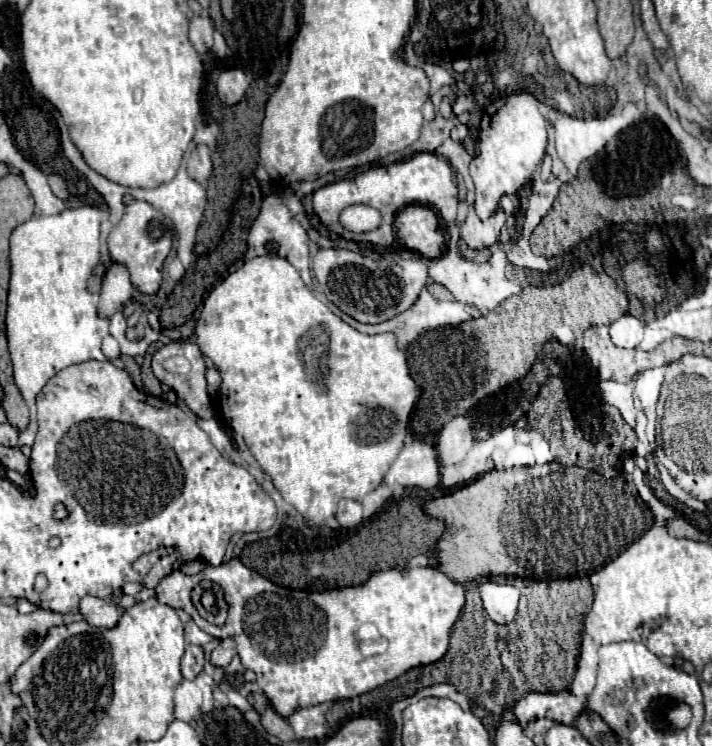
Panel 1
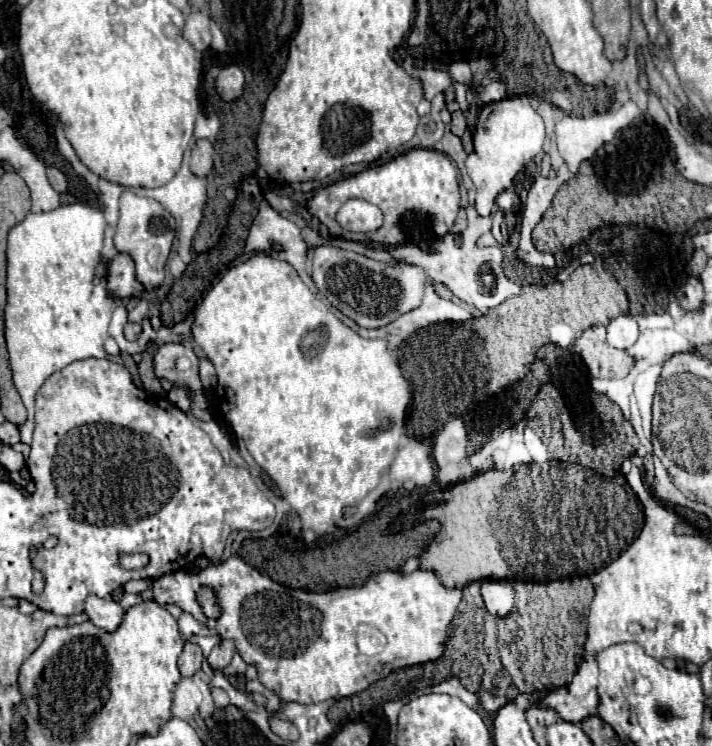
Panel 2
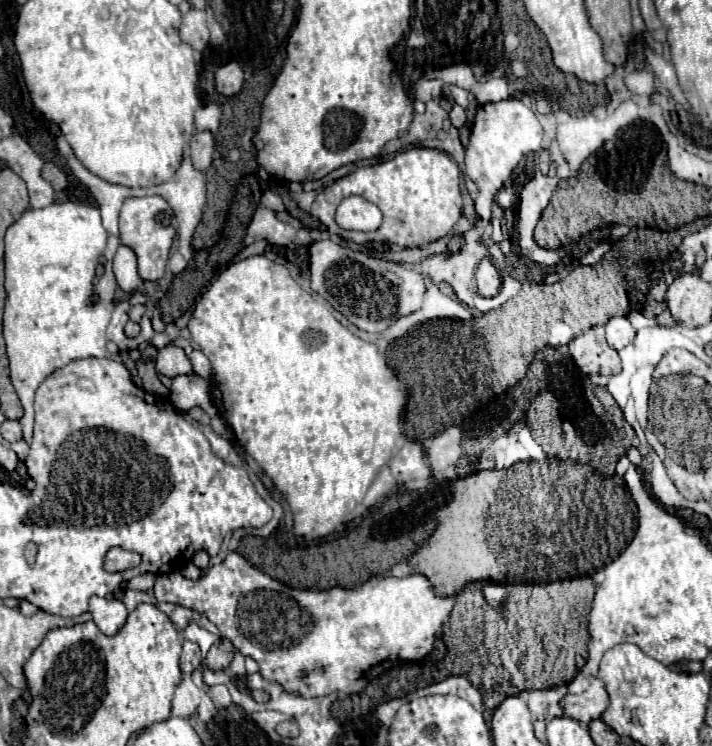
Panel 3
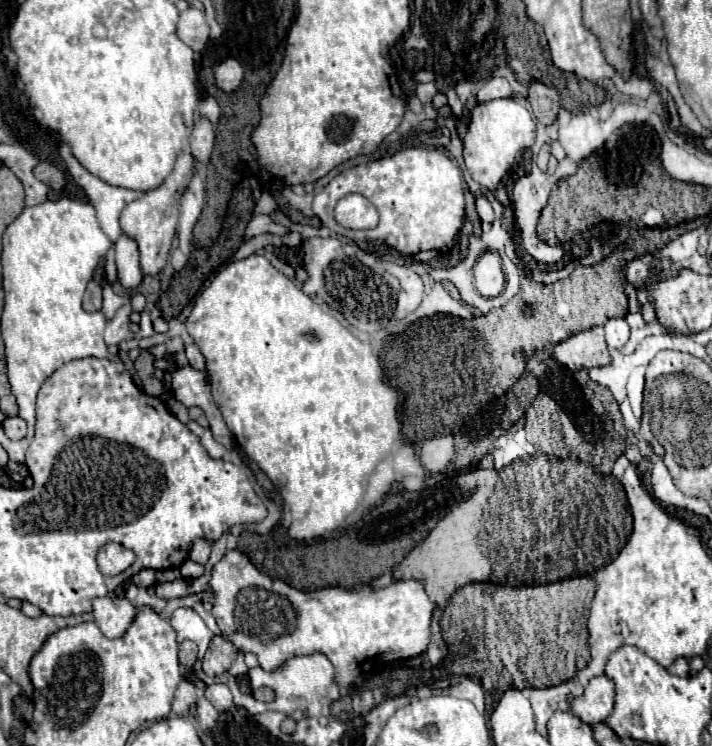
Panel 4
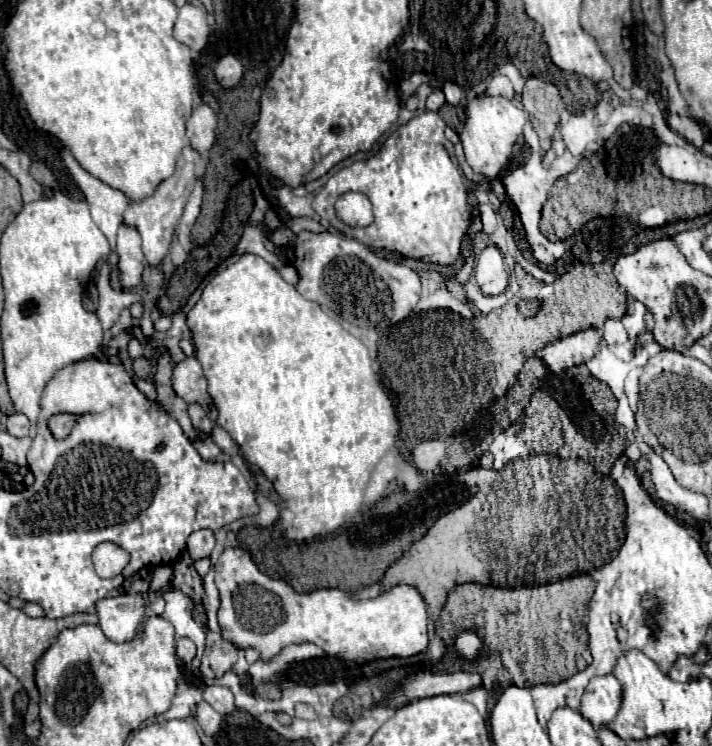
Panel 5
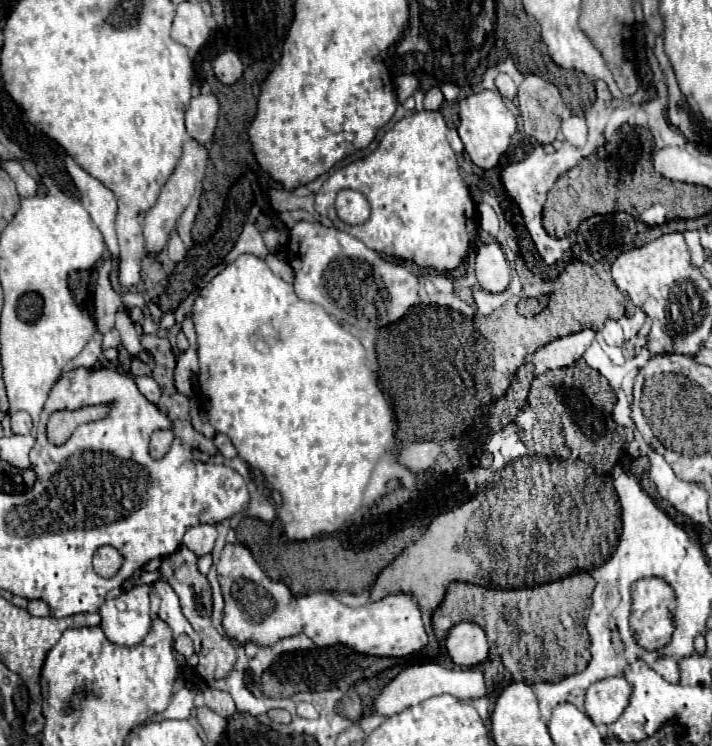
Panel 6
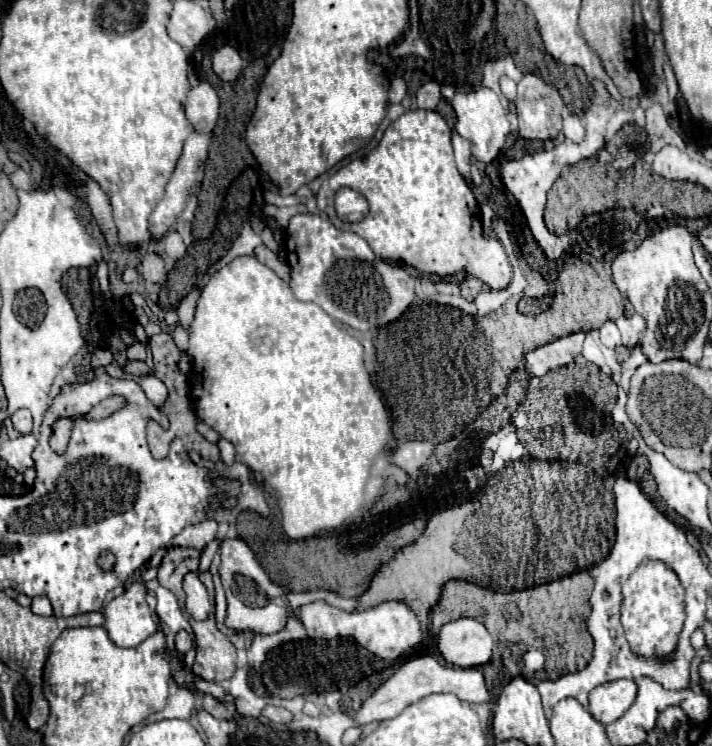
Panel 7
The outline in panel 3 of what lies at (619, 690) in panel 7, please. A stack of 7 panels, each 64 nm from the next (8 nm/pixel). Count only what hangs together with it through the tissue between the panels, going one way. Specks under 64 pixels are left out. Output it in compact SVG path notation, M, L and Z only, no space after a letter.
M596 678L592 686L580 696L566 692L560 700L560 706L564 708L564 716L570 716L572 720L578 720L582 724L588 724L590 720L600 718L604 708L608 708L608 694L604 692L604 684L600 684L600 680Z

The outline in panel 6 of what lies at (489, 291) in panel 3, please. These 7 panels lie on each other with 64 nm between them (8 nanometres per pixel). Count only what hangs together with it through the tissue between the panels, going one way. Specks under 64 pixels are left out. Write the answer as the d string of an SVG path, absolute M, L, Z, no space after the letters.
M500 244L480 246L476 258L476 278L486 292L504 292L510 282L510 266Z

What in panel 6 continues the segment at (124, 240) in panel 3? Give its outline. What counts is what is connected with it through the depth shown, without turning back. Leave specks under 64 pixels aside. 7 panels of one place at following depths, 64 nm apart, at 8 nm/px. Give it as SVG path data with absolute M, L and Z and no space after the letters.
M188 140L184 144L184 150L182 150L182 158L176 166L176 170L172 172L172 176L168 178L168 182L164 184L164 188L160 190L158 194L158 200L156 204L144 214L144 224L142 224L142 232L144 232L144 240L146 240L146 252L156 256L164 250L164 246L168 244L168 238L170 238L170 232L172 228L176 226L180 214L184 212L184 208L188 206L188 202L192 200L192 194L196 190L196 184L198 184L198 168L200 168L200 182L204 178L204 170L206 170L206 162L208 162L208 152L204 146L196 144L194 140Z

